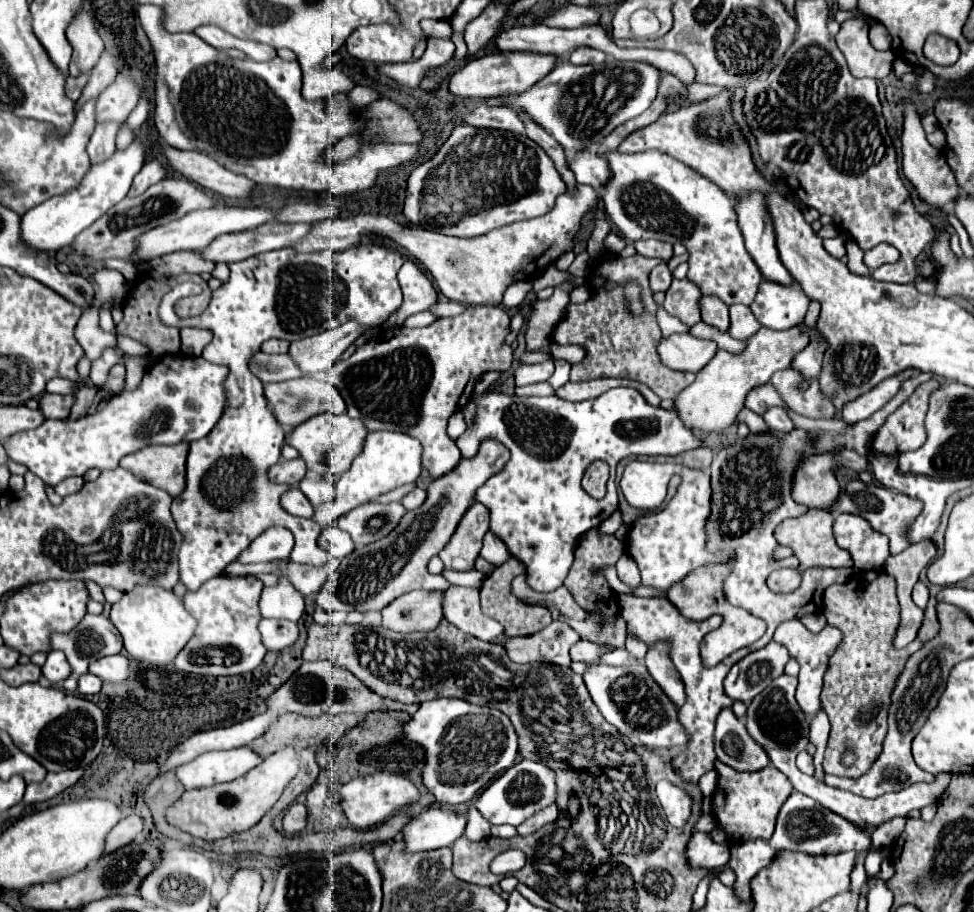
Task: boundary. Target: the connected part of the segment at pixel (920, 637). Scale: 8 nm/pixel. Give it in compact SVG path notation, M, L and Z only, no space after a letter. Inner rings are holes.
M881 568L857 572L855 576L851 576L851 582L835 584L827 588L827 592L823 594L823 614L827 618L827 624L839 628L843 634L839 648L829 658L829 666L825 672L825 686L821 692L823 708L831 720L831 734L823 760L825 774L859 778L879 758L887 734L887 710L895 678L903 670L907 656L917 652L927 640L931 640L939 632L939 620L935 614L937 604L935 596L937 590L931 592L923 616L923 626L919 628L917 638L909 646L895 650L893 636L899 624L899 604L895 596L895 584L891 576L887 576ZM845 746L851 746L857 754L857 762L851 768L845 768L839 762L839 756L845 750Z

